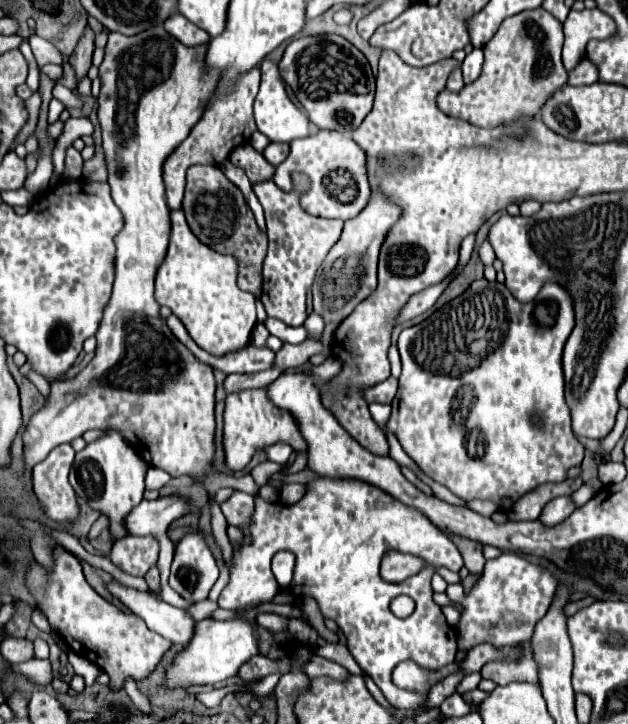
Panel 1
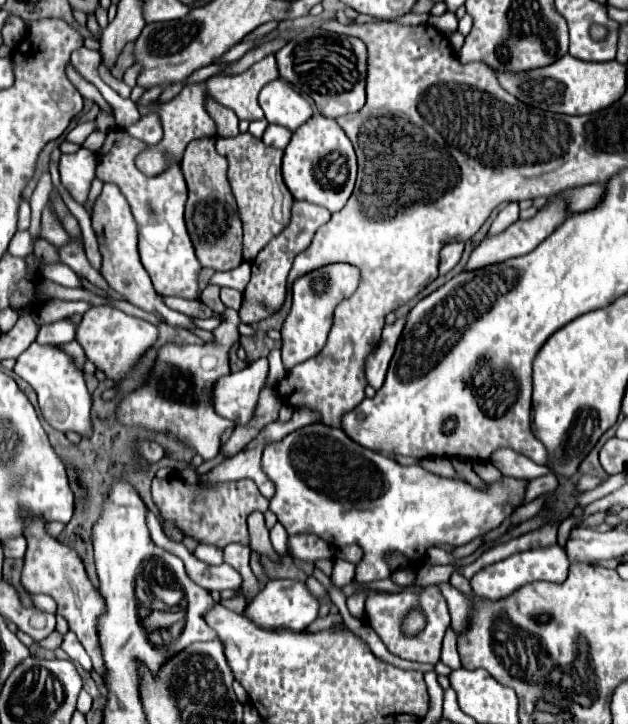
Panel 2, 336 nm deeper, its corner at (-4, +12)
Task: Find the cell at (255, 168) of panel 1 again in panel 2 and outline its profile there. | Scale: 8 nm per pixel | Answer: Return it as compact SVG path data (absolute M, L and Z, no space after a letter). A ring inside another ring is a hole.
M248 132L238 134L236 138L218 138L216 150L226 156L230 164L228 180L244 224L244 260L252 262L256 254L290 222L290 206L294 198L282 180L282 150L266 146L262 140L254 138Z

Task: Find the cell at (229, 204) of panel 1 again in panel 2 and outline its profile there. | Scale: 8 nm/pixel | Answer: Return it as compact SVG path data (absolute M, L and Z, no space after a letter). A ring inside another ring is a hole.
M216 138L192 140L182 158L182 174L188 184L186 202L186 226L192 236L196 256L204 268L214 268L220 272L238 268L242 258L242 220L238 216L238 206L228 182L228 162L214 148Z

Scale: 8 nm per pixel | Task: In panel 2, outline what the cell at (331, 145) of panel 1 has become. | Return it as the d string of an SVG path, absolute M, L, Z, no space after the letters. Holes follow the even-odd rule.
M315 109L312 118L292 134L292 140L284 150L282 176L296 200L306 200L324 206L330 212L338 212L348 202L356 182L356 154L352 142L336 120L322 116Z

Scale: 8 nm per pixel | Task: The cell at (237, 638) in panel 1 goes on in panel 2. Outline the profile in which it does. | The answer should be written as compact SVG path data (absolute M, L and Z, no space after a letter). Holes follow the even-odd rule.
M270 580L244 608L242 616L252 620L262 630L292 630L302 632L318 616L318 600L298 580Z

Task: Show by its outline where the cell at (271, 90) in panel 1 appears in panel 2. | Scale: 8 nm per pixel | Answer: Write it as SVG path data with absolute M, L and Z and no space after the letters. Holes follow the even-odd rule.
M276 78L262 88L260 106L270 124L286 126L292 132L313 115L311 98L297 92L282 78Z

